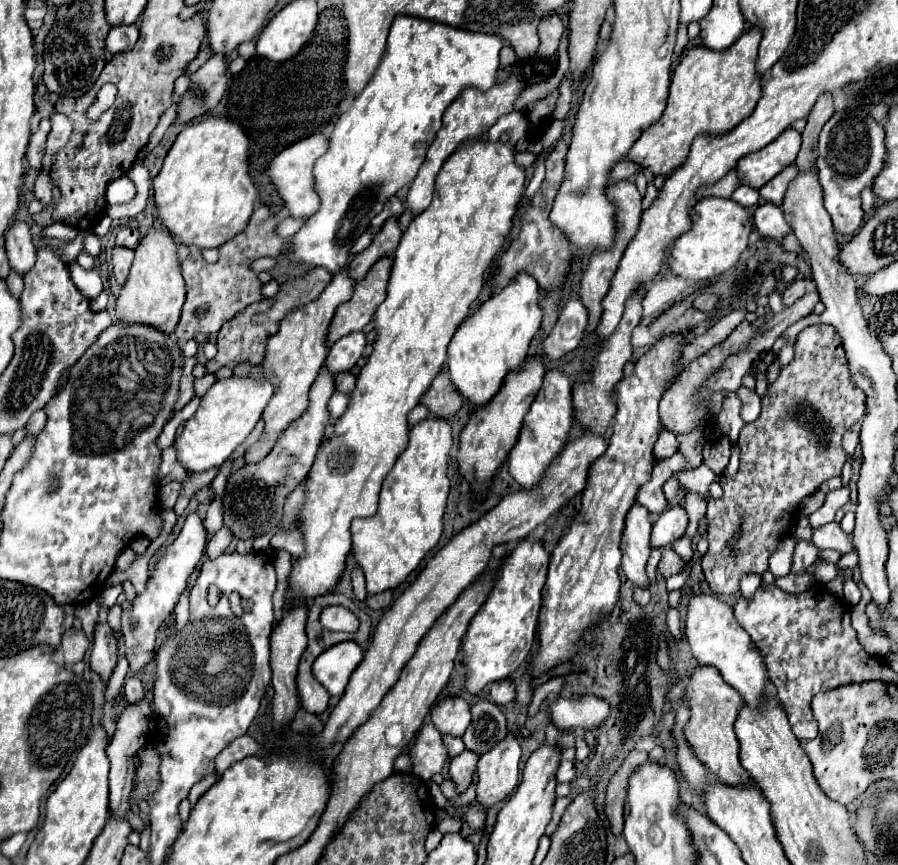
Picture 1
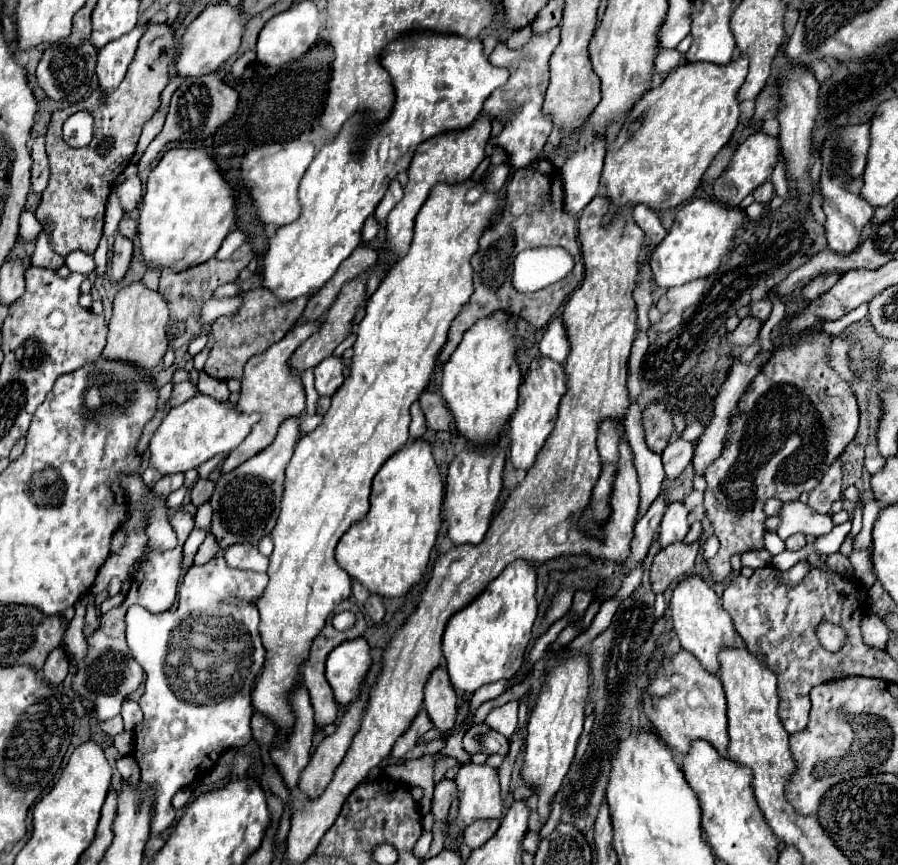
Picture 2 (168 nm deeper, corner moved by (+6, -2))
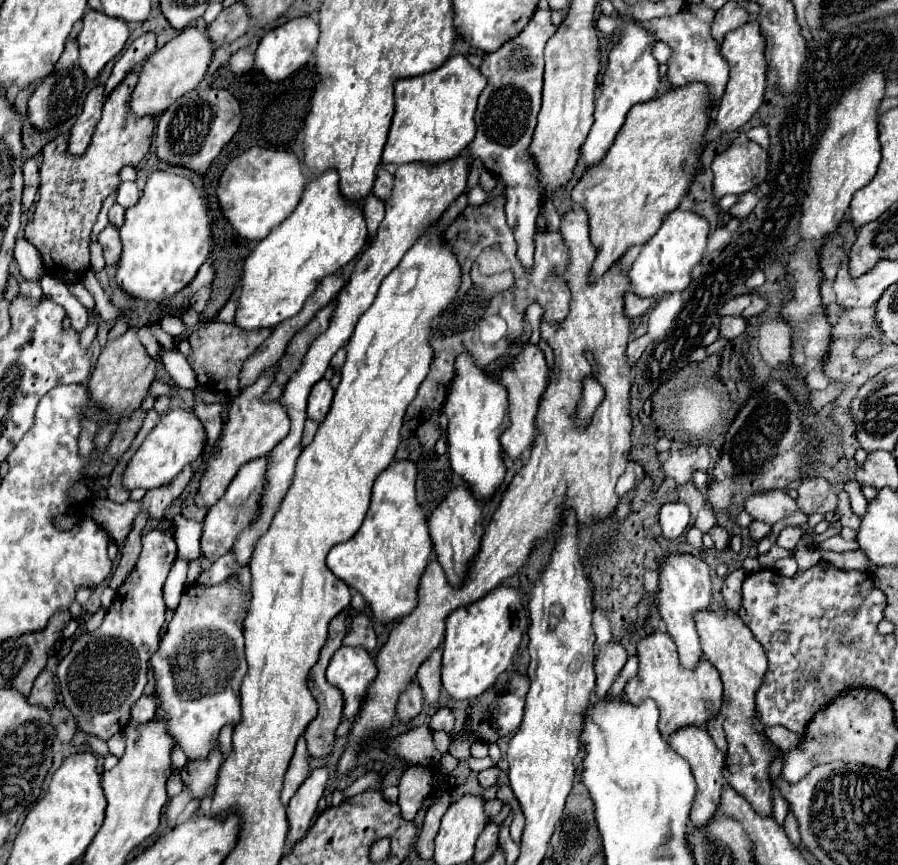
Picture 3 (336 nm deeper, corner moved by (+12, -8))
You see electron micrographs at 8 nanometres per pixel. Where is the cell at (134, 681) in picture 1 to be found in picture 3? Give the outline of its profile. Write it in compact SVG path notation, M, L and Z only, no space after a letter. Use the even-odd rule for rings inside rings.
M156 693L142 696L136 704L136 708L132 708L132 720L148 720L154 716L154 710L158 708L158 696Z

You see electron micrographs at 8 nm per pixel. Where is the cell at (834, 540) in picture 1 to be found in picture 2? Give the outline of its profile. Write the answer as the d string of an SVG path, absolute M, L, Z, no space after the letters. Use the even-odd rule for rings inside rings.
M800 500L786 502L784 508L780 510L780 518L782 518L782 522L780 522L778 530L776 530L780 540L786 540L794 532L812 534L812 536L824 536L834 526L828 514L816 514L814 510L810 510Z

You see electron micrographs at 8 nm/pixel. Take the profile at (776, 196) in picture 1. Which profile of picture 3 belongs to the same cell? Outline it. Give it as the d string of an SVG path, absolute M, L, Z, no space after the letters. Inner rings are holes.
M752 192L740 194L740 196L738 196L738 202L728 210L728 214L730 214L732 218L746 218L756 204L758 204L758 196L754 196Z

